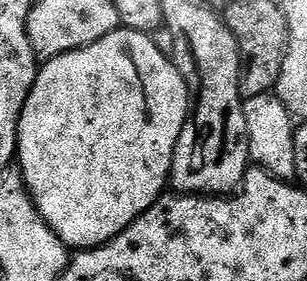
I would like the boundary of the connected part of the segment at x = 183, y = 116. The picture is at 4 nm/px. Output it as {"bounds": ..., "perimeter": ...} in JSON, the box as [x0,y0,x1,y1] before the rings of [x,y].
{"bounds":[16,29,189,251],"perimeter":[[[118,29],[112,31],[107,37],[87,45],[83,49],[75,49],[71,53],[63,53],[54,59],[44,60],[40,64],[37,80],[27,97],[27,101],[21,110],[21,120],[17,130],[16,162],[19,164],[21,176],[25,179],[25,187],[29,196],[33,199],[38,213],[43,217],[46,225],[65,242],[66,247],[77,251],[88,251],[90,247],[98,247],[123,233],[127,225],[131,225],[155,201],[166,194],[171,183],[173,173],[173,158],[179,137],[183,133],[183,125],[189,120],[189,90],[179,73],[179,69],[173,64],[172,58],[165,55],[157,48],[156,38],[150,37],[144,31],[126,31]]]}

